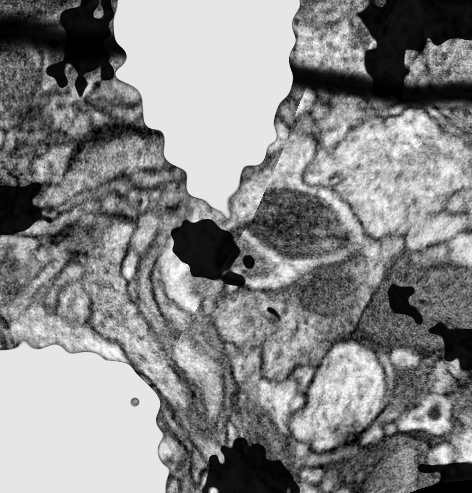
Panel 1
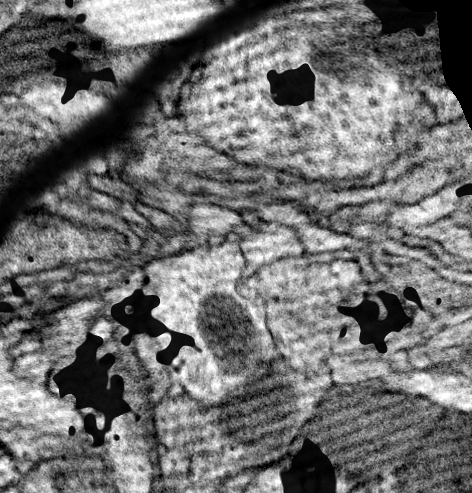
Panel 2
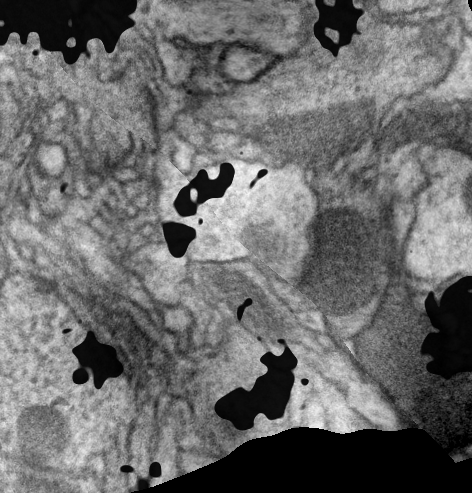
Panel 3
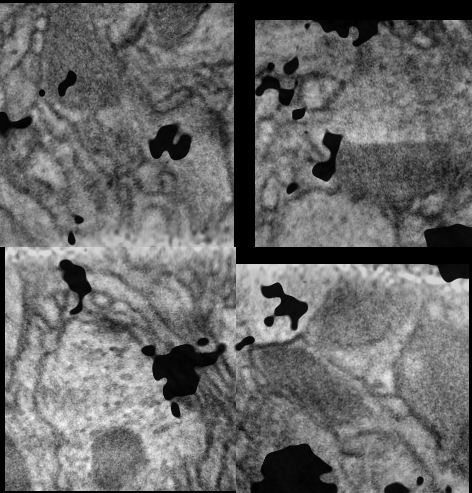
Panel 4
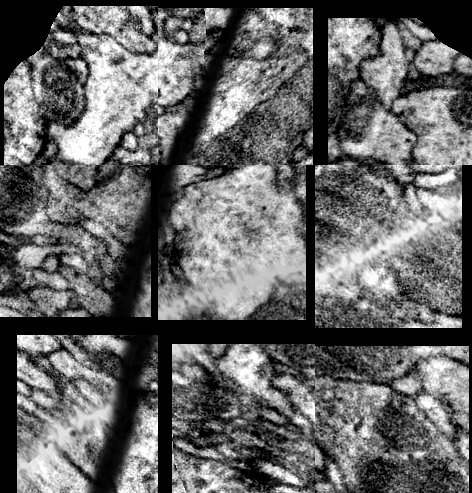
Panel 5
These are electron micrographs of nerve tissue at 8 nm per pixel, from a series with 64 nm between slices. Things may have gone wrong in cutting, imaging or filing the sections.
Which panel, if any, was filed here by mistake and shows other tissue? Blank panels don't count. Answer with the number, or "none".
none

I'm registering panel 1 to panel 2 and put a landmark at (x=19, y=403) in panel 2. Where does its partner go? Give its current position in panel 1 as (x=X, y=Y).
(x=71, y=344)

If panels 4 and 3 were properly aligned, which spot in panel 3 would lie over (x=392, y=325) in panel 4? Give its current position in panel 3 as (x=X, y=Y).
(x=356, y=303)

